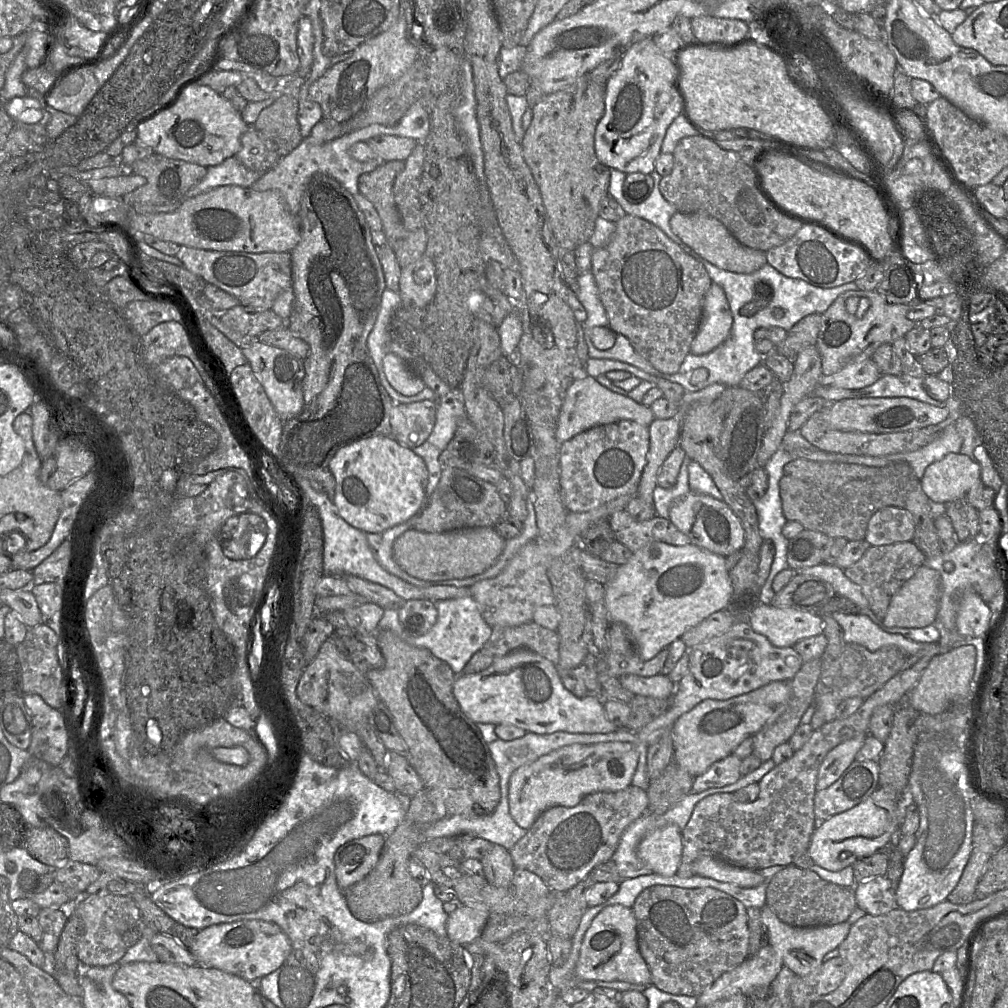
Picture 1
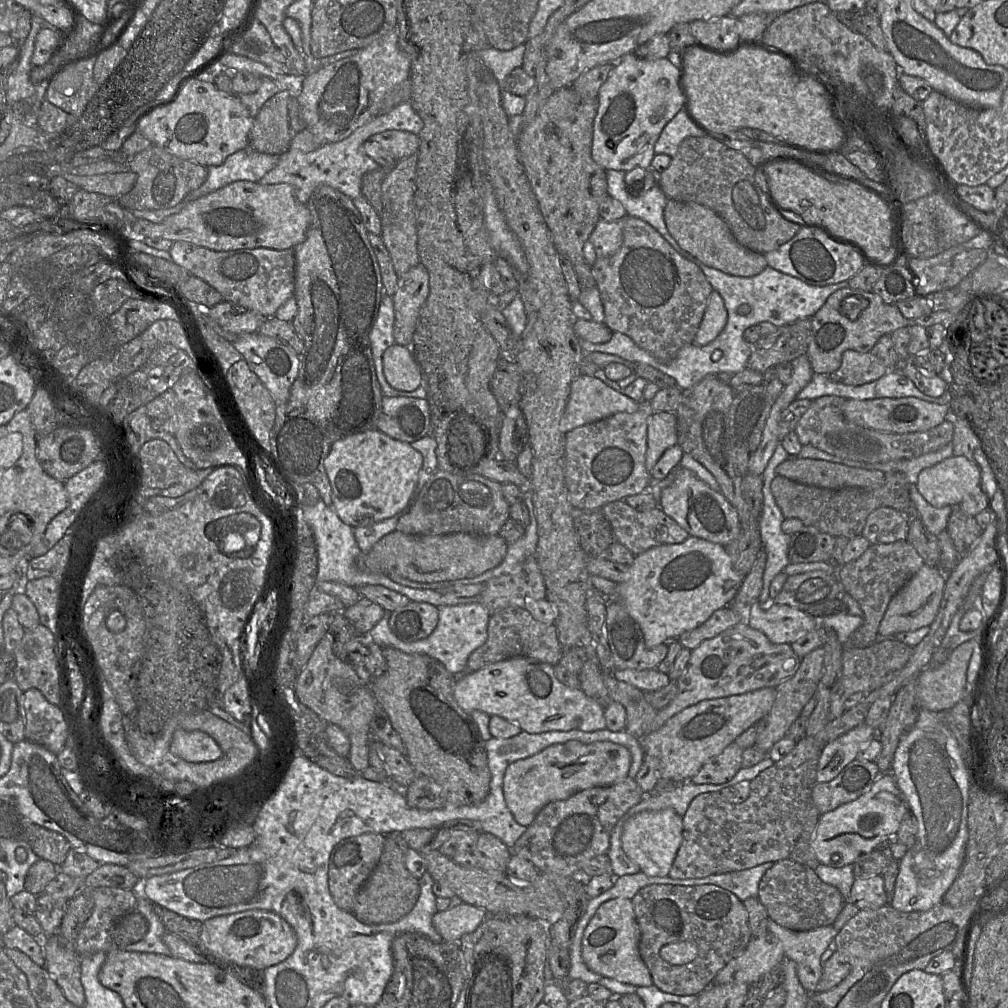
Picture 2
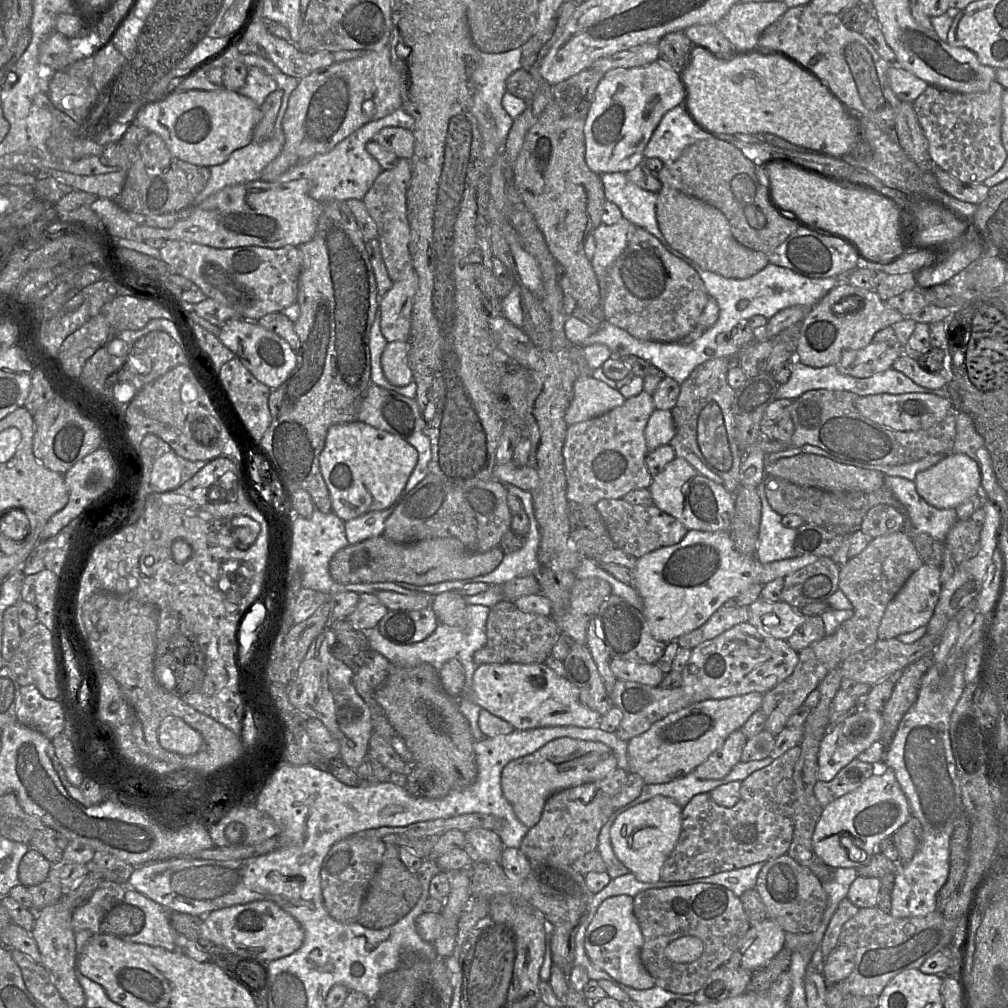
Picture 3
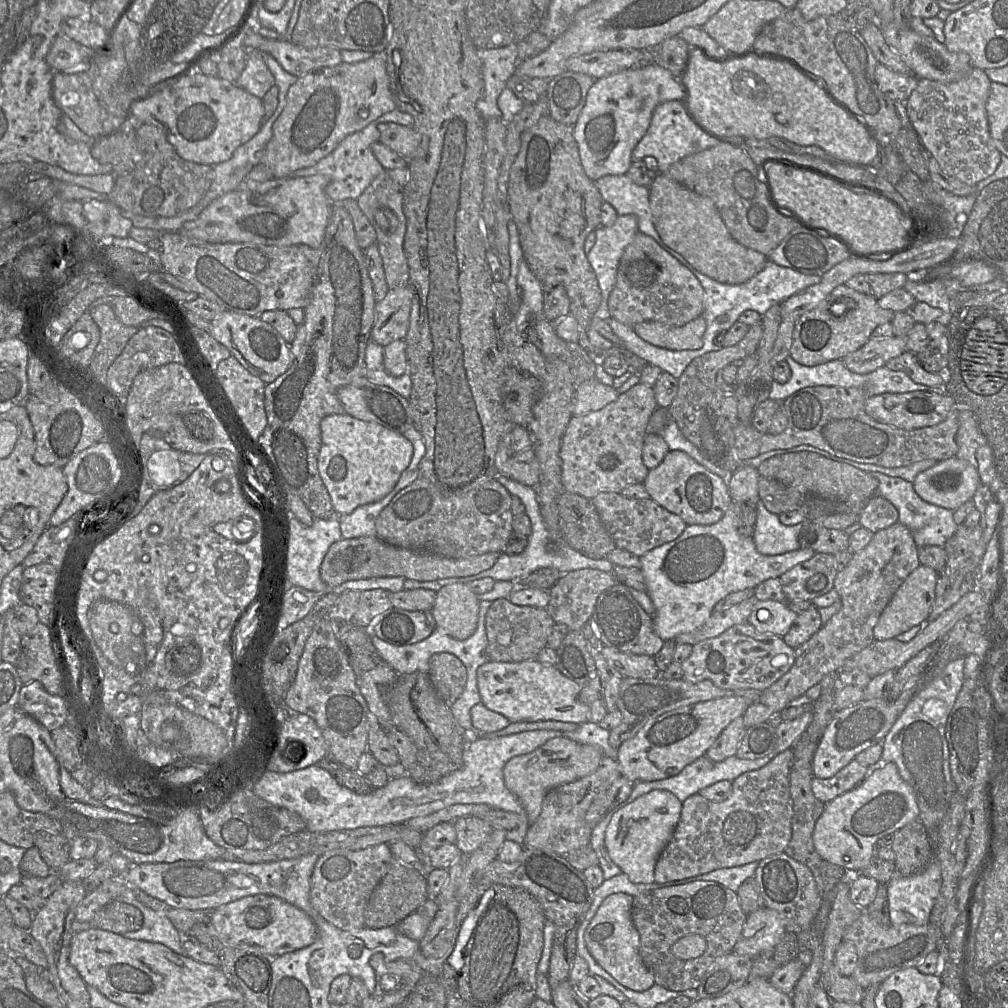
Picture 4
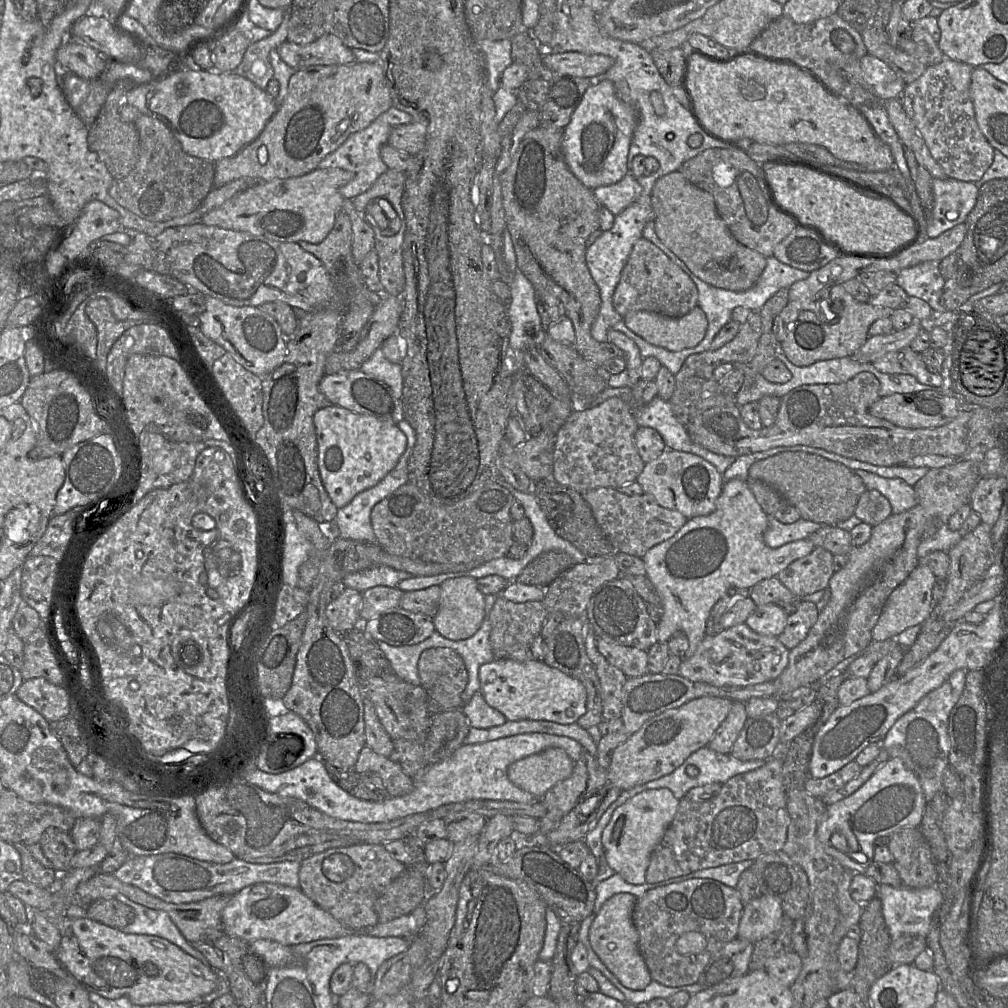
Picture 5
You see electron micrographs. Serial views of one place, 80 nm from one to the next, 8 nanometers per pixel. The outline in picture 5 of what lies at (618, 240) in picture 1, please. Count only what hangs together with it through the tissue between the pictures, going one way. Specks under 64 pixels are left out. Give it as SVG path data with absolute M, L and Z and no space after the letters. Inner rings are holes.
M641 237L634 244L622 270L612 303L622 318L636 311L649 311L677 318L698 306L698 289L693 280L662 250Z

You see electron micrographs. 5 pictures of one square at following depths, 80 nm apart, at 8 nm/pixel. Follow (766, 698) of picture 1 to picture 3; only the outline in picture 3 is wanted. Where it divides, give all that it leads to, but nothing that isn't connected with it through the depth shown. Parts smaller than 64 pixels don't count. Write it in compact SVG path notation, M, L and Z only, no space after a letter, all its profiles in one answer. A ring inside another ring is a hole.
M751 692L725 699L709 699L668 714L654 722L646 732L627 741L628 773L639 775L649 785L668 783L694 771L724 744L733 731L741 729L749 717L761 709L763 697L760 692Z

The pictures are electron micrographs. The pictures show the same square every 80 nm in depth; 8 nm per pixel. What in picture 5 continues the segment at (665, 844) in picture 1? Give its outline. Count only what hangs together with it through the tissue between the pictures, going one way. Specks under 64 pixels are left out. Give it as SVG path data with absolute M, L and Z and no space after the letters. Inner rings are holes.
M668 788L645 790L627 800L612 814L605 826L601 842L609 866L631 884L646 883L650 857L675 817L679 800Z

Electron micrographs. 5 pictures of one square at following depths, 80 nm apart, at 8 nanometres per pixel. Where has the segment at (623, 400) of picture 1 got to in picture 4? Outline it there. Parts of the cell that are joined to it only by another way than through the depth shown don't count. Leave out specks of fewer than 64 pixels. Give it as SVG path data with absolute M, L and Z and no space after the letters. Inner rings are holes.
M596 379L584 381L575 387L576 398L573 416L581 416L598 411L615 401L619 392Z

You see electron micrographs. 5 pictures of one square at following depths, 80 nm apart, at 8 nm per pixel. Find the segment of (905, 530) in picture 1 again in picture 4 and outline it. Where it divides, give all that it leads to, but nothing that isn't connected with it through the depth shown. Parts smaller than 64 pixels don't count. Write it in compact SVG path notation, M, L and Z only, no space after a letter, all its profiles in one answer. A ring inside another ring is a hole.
M876 493L867 500L858 516L858 525L875 533L895 524L898 518L896 507L885 497Z

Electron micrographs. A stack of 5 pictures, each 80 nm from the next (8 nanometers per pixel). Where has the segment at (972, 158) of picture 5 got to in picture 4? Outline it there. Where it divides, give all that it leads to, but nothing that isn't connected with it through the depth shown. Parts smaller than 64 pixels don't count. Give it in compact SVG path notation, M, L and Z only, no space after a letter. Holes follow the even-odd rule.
M972 67L967 75L953 82L919 79L917 87L906 101L908 117L924 147L946 173L969 185L976 185L992 175L1002 158L1002 153L997 149L990 135L987 118L986 104L991 83L984 70Z

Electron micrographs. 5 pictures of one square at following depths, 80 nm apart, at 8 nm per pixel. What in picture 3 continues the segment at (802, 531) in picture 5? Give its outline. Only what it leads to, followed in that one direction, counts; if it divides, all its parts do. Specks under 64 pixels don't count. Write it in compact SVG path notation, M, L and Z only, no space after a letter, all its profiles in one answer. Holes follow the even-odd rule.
M763 481L757 486L757 492L762 508L756 558L765 564L795 557L794 540L797 529L782 525L782 516L767 501Z

